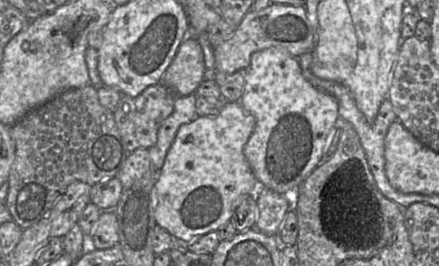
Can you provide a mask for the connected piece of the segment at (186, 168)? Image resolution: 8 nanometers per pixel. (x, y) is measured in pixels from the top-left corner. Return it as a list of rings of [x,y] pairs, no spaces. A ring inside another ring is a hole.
[[[227,101],[216,116],[196,117],[180,126],[152,189],[151,201],[156,223],[173,237],[185,243],[228,223],[237,204],[246,196],[256,193],[257,179],[245,155],[244,147],[255,127],[255,118],[245,111],[240,102]]]

